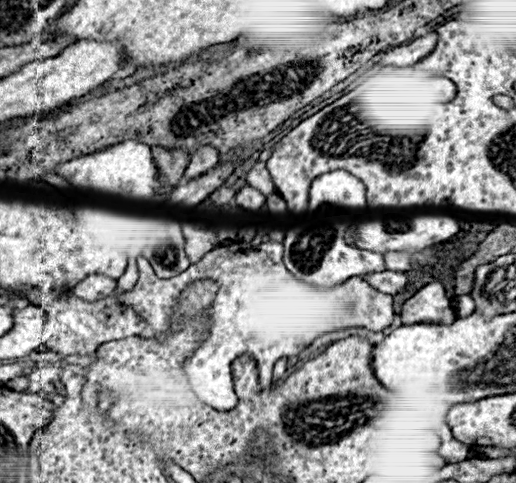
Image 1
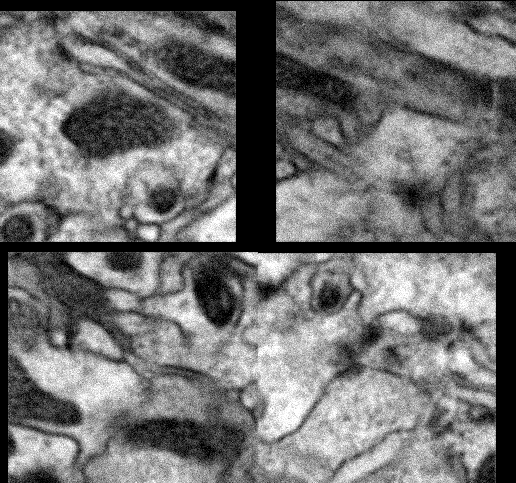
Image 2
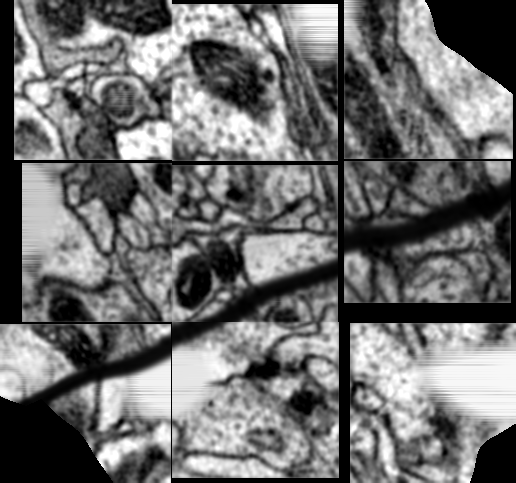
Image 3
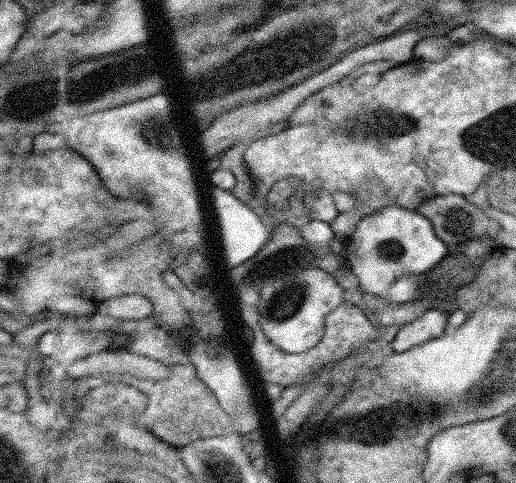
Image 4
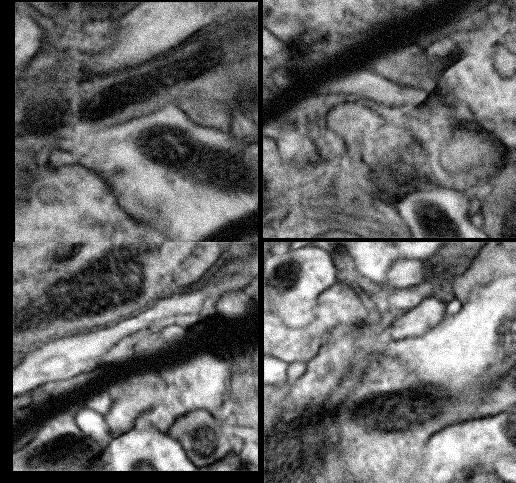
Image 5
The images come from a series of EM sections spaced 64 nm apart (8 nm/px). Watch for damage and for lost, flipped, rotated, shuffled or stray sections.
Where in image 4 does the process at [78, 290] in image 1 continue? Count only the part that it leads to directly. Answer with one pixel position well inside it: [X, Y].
[132, 307]

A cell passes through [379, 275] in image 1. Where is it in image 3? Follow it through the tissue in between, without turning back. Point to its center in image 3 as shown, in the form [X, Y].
[134, 233]

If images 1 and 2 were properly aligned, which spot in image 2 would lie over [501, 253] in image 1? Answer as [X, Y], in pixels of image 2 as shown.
[24, 286]

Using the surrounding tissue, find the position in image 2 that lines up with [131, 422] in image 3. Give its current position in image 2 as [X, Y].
[265, 480]

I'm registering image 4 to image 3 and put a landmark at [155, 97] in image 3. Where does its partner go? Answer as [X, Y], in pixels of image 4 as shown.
[430, 200]

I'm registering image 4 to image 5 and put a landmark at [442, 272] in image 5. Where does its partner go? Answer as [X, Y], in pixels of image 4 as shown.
[446, 285]

